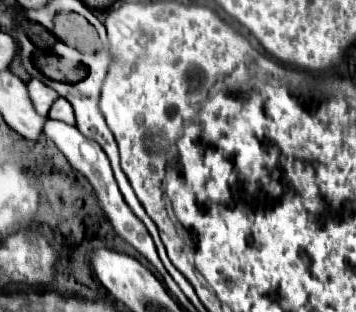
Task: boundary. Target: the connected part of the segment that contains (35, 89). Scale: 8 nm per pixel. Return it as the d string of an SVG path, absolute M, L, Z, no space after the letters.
M32 78L32 80L28 82L28 92L30 92L30 96L32 96L32 102L34 102L38 114L42 114L42 116L46 116L48 110L50 110L50 106L60 98L60 96L56 96L56 92L54 92L52 88L48 88L48 86L46 86L42 80L38 80L38 78Z

